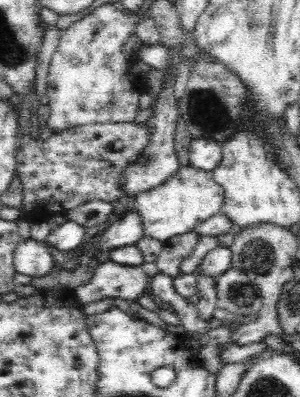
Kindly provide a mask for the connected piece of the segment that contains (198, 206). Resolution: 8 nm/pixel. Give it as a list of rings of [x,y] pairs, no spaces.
[[[190,164],[178,167],[160,186],[139,193],[135,199],[144,226],[144,236],[161,243],[194,231],[204,220],[218,215],[224,202],[224,188],[216,182],[212,171],[204,171]]]

